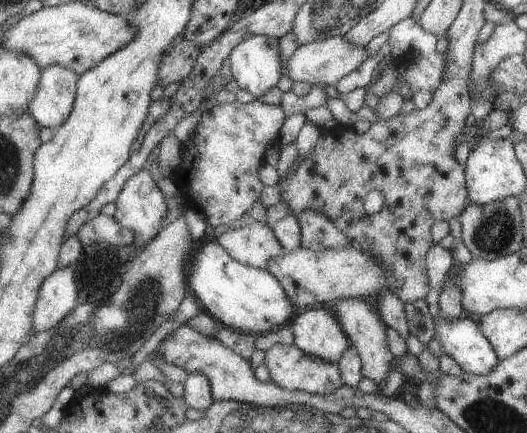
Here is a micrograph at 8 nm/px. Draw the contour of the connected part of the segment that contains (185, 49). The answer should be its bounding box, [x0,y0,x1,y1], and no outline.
[157,39,200,87]

